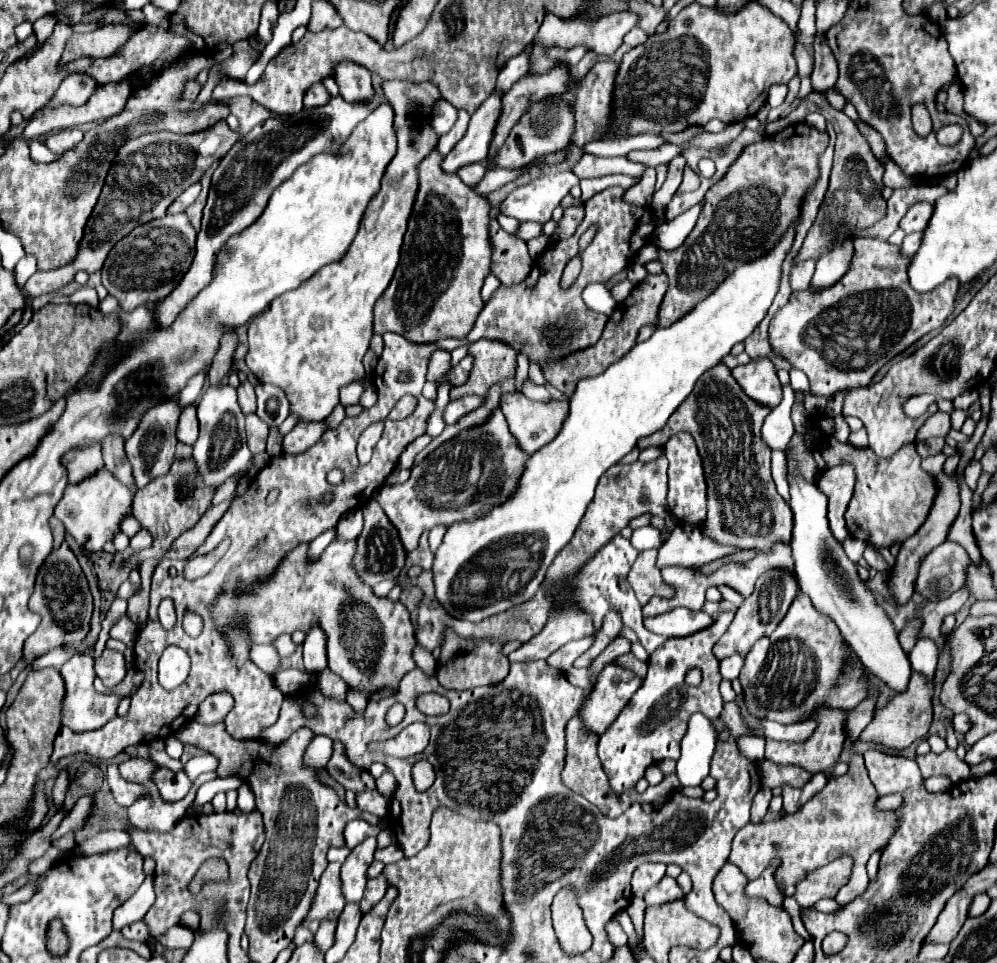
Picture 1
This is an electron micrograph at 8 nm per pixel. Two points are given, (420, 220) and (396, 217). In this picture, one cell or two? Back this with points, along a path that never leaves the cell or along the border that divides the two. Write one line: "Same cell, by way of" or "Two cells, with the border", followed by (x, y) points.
Two cells, with the border (395, 272), (400, 261), (401, 247), (407, 230), (408, 220), (416, 201), (417, 189), (419, 189), (417, 171), (419, 165)

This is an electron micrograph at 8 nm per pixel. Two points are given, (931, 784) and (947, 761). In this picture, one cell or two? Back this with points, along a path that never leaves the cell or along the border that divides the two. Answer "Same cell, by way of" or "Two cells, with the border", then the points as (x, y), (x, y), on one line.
Two cells, with the border (925, 779), (934, 776), (945, 776), (950, 777), (951, 781), (954, 782)

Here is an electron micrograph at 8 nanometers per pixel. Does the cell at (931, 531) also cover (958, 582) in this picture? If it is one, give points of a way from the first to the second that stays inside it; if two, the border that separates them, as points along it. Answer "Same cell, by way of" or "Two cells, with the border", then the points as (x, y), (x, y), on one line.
Two cells, with the border (916, 592), (915, 583), (923, 559), (934, 548), (947, 541)

